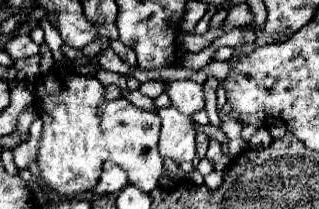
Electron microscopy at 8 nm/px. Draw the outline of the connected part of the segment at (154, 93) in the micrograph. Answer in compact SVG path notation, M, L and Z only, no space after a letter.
M145 82L145 84L141 84L139 92L145 94L145 96L149 96L149 98L157 98L159 94L165 92L165 84L159 84L159 82Z

